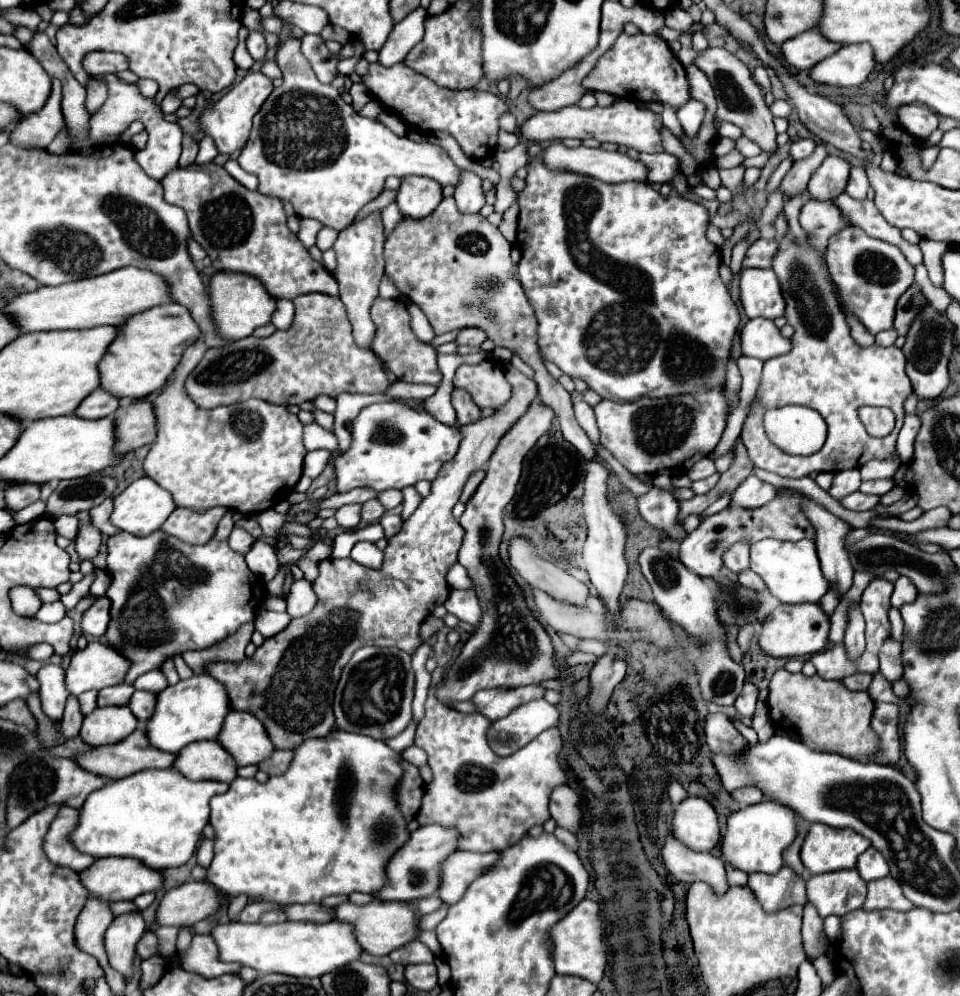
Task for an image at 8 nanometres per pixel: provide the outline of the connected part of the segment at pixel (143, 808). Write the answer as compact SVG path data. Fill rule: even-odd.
M173 767L165 771L149 769L129 775L125 779L111 781L87 797L87 801L79 809L77 827L69 833L69 841L75 845L77 851L87 853L95 859L133 857L143 861L143 865L155 871L185 865L197 847L203 827L209 821L209 799L213 795L225 793L227 787L229 787L227 783L219 783L219 781L189 781L183 775L179 775Z

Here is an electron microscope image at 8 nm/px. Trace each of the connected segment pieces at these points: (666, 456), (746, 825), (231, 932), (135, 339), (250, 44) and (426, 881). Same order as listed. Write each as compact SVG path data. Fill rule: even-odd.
M723 389L713 393L697 393L697 397L681 395L669 399L641 397L631 403L601 401L595 407L601 445L633 475L677 475L687 471L685 465L709 455L727 423L727 401Z
M761 801L745 809L733 811L727 817L725 835L721 839L721 859L745 873L777 873L777 869L783 867L781 853L787 845L793 843L795 835L795 813L777 801Z
M283 921L277 925L227 923L217 925L211 935L219 945L221 961L235 961L245 967L253 967L261 975L285 973L293 977L323 977L325 973L359 961L365 953L357 941L355 927L343 921Z
M175 301L131 315L123 325L117 327L115 339L99 361L99 387L107 393L113 393L117 399L143 399L159 391L165 385L167 377L173 373L181 353L189 343L195 343L199 335L201 331L191 319L189 311Z
M251 31L249 37L247 37L247 49L249 49L249 53L251 53L251 57L255 61L263 61L265 59L265 53L267 53L265 37L259 31Z
M423 825L403 847L399 847L385 865L385 885L373 893L375 899L381 901L417 901L419 897L427 897L437 893L439 887L439 863L449 857L457 847L457 831L441 825Z

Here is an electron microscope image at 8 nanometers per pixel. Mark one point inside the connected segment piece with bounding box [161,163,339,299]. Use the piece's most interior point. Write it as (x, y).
(243, 231)

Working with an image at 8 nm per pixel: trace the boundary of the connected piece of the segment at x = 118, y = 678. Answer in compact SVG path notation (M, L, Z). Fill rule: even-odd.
M99 641L87 643L85 649L77 649L65 667L65 687L69 695L81 695L89 689L103 689L119 685L129 669L125 657Z

